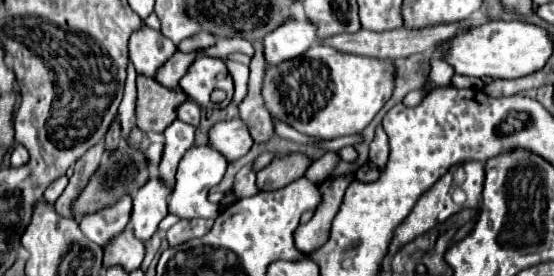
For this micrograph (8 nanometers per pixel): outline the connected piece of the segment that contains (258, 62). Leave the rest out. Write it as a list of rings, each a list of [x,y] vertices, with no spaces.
[[[256,49],[256,55],[250,63],[250,91],[248,97],[240,103],[240,119],[244,119],[244,123],[248,123],[250,131],[254,137],[258,137],[258,141],[268,141],[274,135],[274,125],[270,119],[270,113],[264,107],[264,99],[262,99],[262,79],[266,75],[266,63],[264,63],[264,55],[262,49]]]

